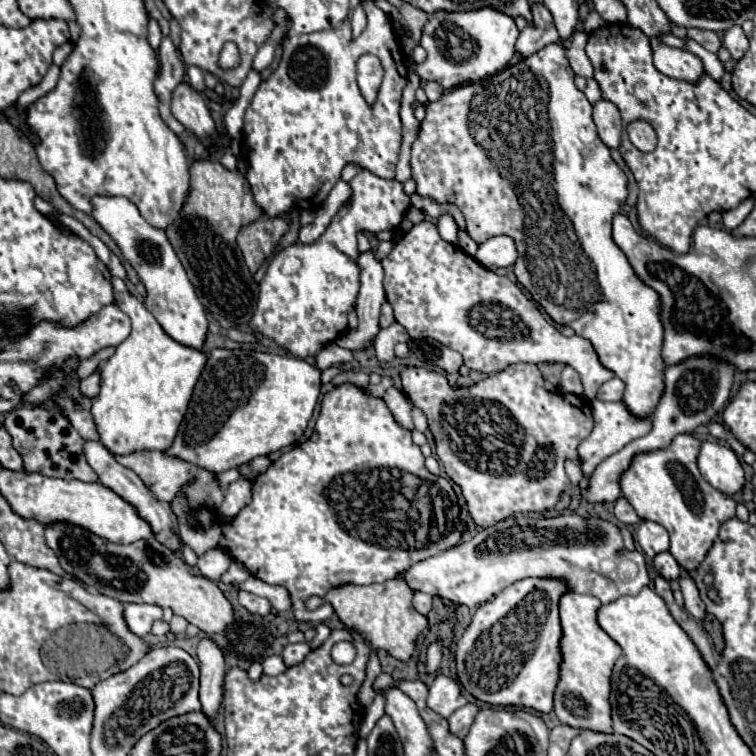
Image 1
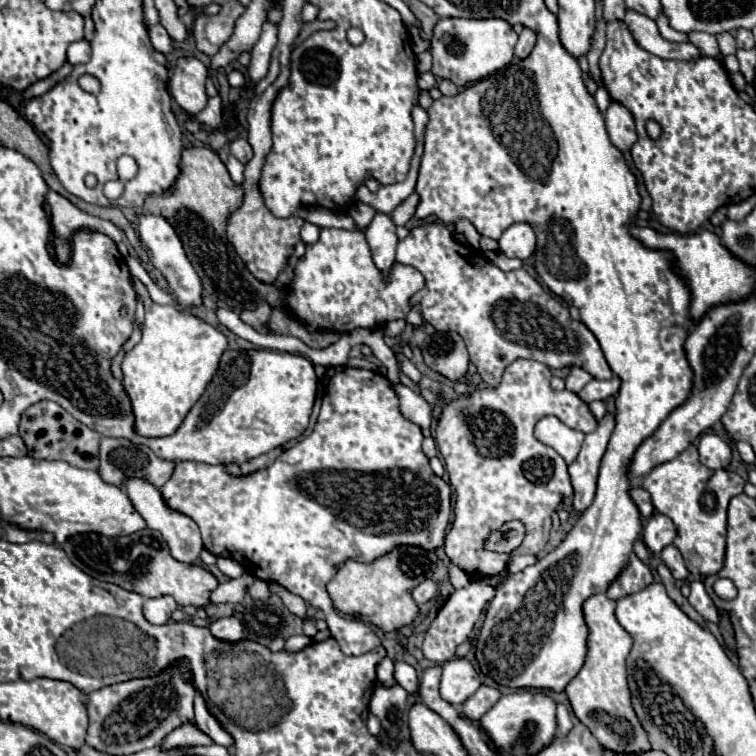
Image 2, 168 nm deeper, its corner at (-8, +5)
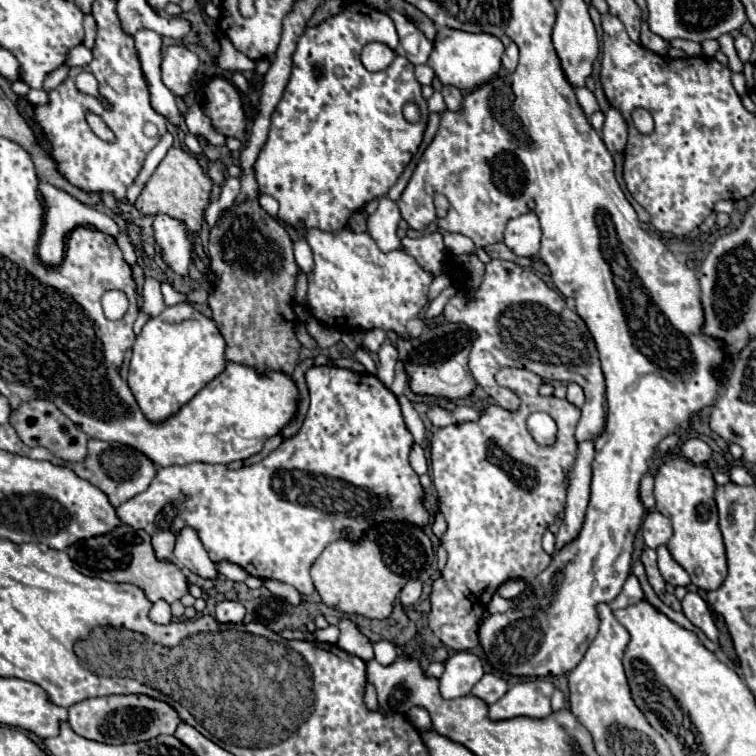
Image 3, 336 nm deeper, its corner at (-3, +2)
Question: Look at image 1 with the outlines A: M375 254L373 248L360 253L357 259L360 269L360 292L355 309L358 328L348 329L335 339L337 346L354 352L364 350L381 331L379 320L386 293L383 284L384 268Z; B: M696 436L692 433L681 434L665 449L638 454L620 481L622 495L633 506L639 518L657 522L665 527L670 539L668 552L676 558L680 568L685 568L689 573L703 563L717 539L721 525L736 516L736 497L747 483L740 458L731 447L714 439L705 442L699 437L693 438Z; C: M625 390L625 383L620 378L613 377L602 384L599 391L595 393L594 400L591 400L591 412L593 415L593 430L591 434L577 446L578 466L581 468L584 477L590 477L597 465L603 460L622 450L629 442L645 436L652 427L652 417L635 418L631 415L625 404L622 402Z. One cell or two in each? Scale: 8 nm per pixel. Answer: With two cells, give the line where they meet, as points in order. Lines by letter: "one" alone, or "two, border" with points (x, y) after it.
A: one
B: two, border (701, 439), (695, 459), (700, 473), (716, 489), (735, 497)
C: two, border (593, 400), (607, 400), (621, 401)

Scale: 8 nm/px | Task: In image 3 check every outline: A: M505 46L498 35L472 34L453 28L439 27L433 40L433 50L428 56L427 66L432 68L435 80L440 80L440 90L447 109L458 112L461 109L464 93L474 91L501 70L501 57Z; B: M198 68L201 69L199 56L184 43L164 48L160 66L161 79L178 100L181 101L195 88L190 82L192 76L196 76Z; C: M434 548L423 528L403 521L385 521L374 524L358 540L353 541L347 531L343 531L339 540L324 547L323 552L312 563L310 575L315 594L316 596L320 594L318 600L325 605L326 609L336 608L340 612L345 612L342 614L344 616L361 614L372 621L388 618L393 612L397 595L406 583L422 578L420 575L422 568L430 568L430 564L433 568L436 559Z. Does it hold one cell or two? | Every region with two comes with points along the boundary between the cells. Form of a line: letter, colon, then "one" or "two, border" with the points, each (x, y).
A: two, border (440, 86), (455, 85), (464, 92)
B: one
C: one

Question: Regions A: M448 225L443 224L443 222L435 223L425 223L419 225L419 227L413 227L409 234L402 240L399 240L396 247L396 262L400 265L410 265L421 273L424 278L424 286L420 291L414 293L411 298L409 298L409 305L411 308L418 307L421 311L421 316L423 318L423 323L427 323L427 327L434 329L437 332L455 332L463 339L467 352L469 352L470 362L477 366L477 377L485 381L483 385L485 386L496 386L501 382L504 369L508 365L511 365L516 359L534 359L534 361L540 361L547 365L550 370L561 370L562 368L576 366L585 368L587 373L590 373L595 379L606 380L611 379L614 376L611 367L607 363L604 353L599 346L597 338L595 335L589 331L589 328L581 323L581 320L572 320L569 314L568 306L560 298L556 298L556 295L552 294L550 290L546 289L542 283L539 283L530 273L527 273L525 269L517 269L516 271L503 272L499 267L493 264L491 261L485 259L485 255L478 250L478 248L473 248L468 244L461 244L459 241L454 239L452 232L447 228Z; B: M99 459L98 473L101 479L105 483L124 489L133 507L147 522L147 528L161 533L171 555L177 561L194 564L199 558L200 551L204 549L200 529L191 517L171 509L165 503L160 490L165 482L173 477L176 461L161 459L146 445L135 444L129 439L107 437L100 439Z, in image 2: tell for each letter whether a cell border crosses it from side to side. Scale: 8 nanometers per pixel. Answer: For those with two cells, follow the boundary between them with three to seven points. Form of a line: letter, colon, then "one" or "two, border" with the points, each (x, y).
A: one
B: two, border (122, 486), (123, 478), (130, 475), (150, 481), (159, 490)

